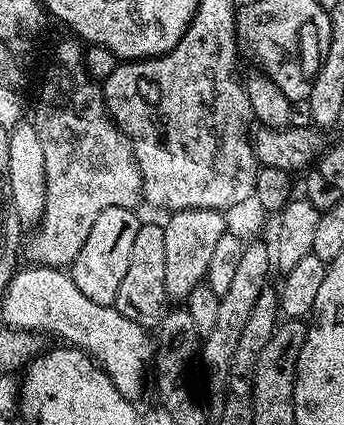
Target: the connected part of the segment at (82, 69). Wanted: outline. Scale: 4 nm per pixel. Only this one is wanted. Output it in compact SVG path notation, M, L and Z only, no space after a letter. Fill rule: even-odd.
M67 35L64 41L56 43L55 54L52 55L51 62L47 65L47 74L43 77L43 85L39 102L35 105L33 122L45 151L47 191L43 219L31 233L32 237L31 234L29 237L30 260L51 269L66 270L77 259L77 251L81 251L85 239L89 237L89 230L101 211L114 205L133 210L140 208L139 201L141 205L144 200L143 180L135 153L131 150L131 141L109 115L102 88L87 69L84 46L74 36Z

